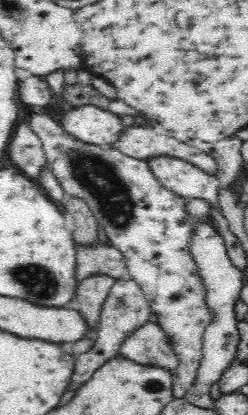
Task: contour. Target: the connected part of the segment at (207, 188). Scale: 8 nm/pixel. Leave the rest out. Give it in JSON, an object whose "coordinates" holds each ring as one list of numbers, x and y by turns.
{"coordinates":[[156,156,146,160,153,176,166,189,185,199,196,197,204,199,212,207,217,205,219,183,215,175,210,175,187,161,170,156]]}

